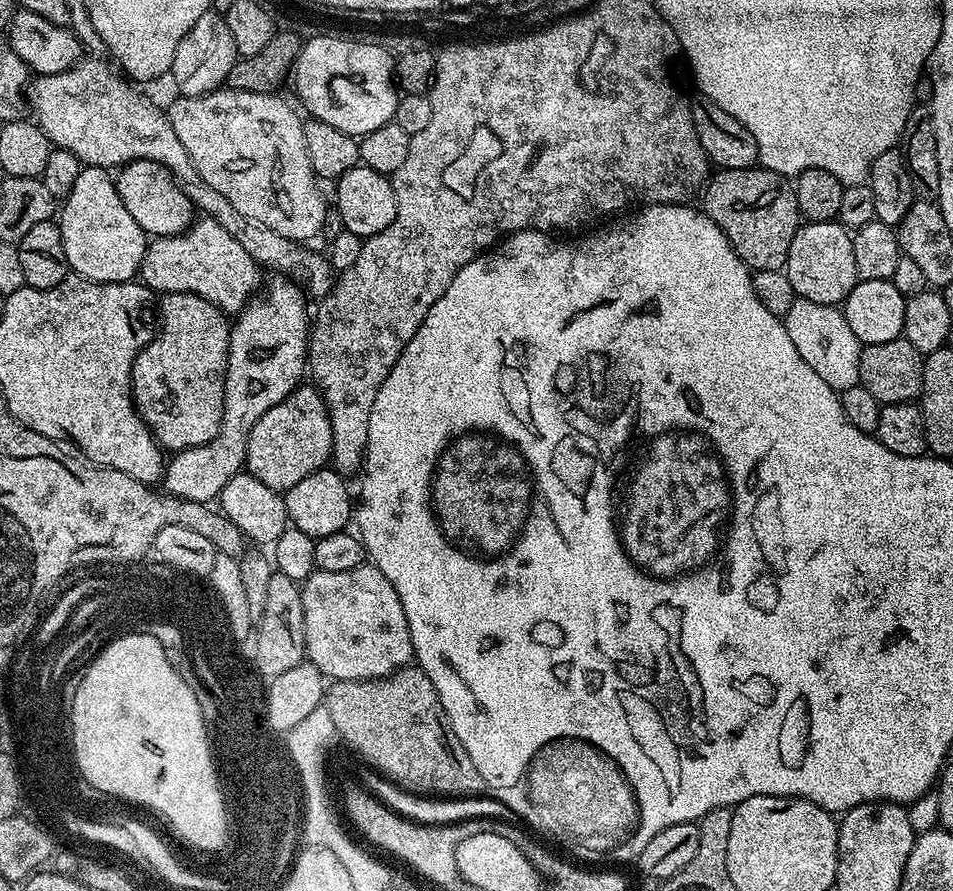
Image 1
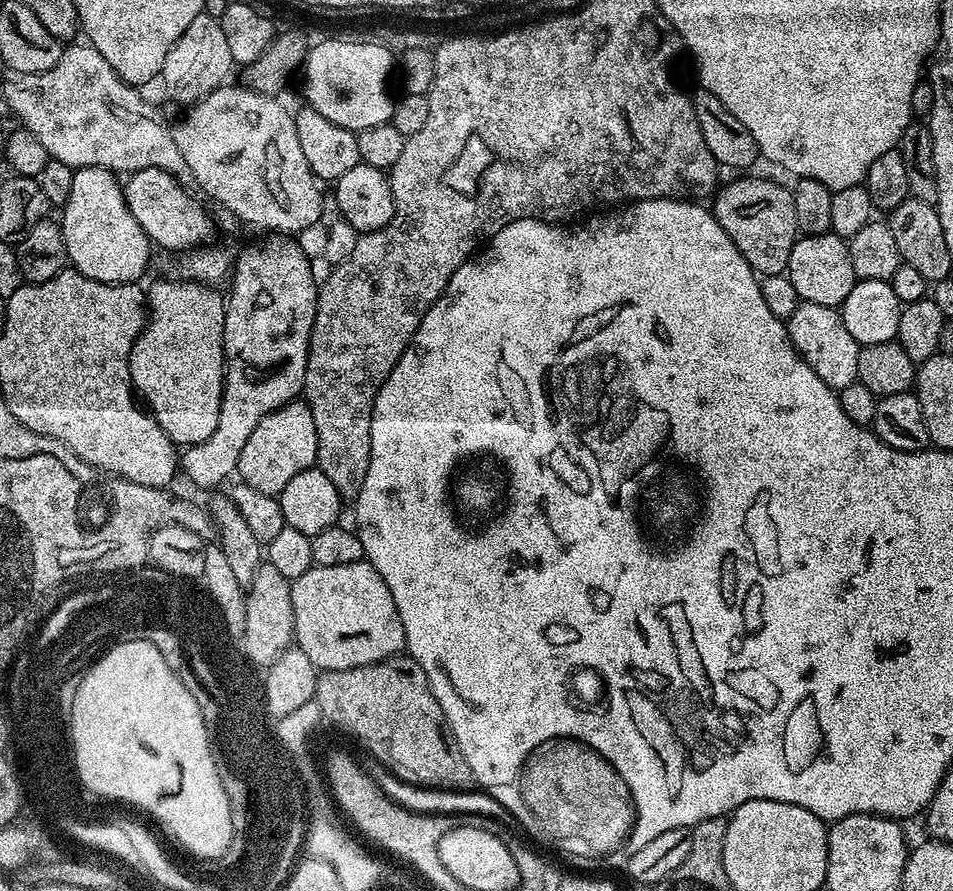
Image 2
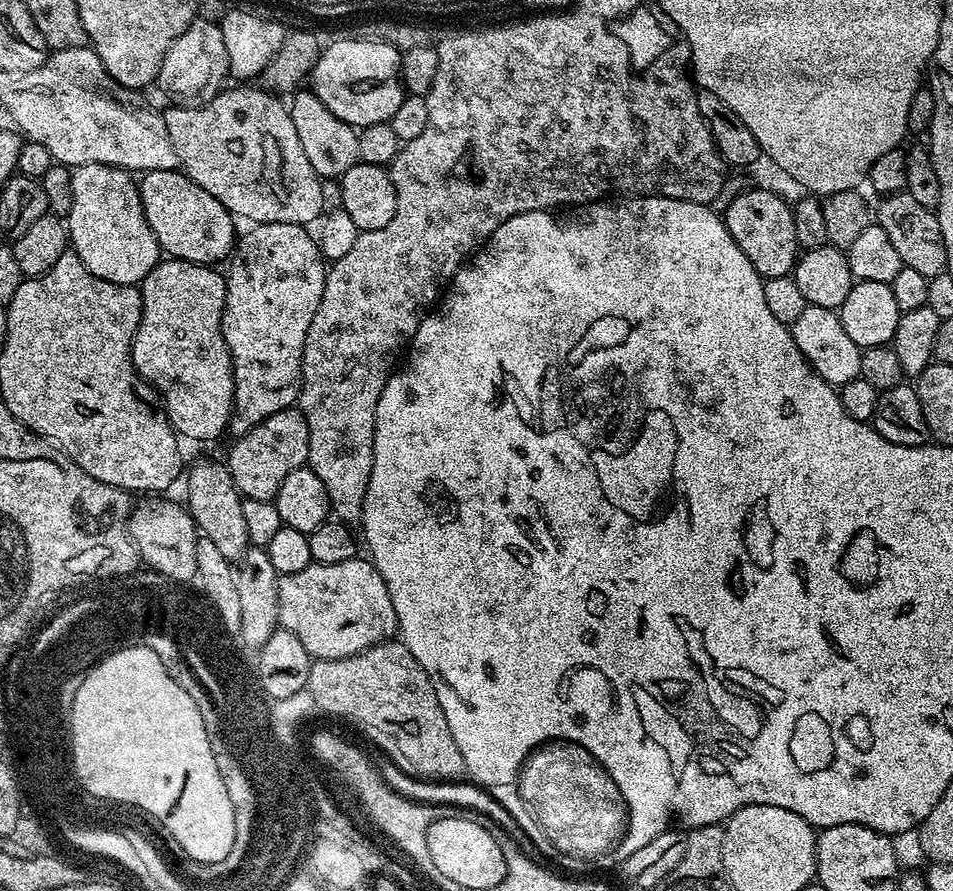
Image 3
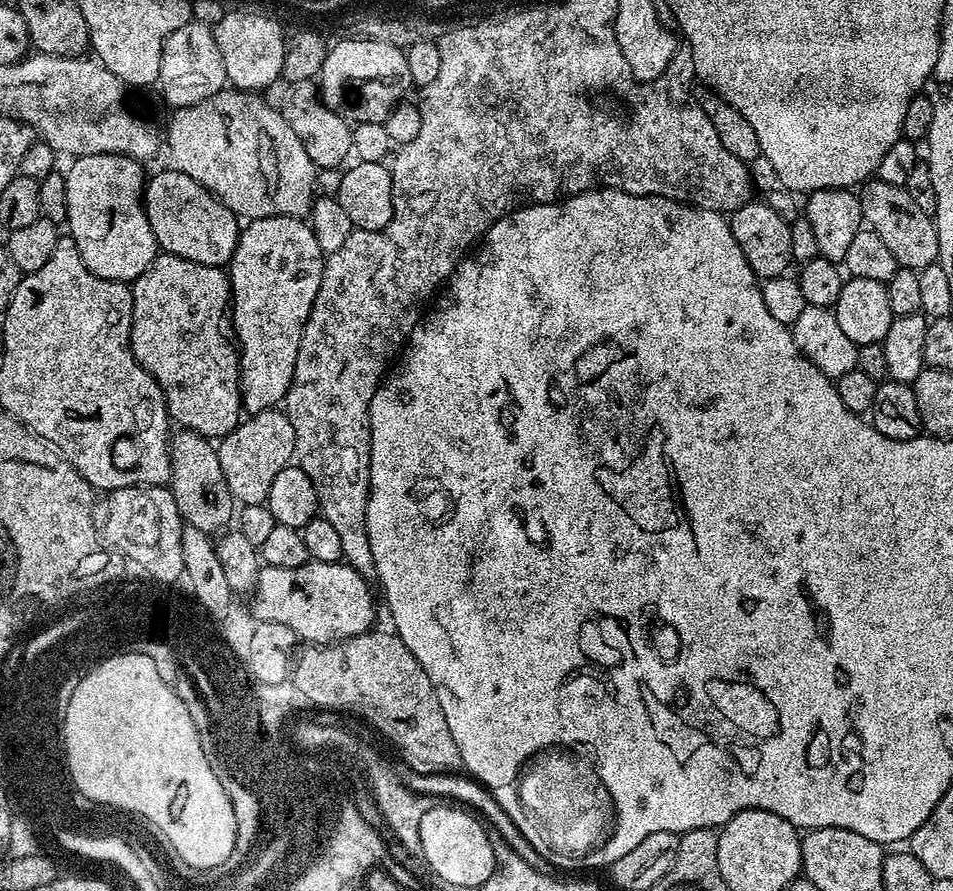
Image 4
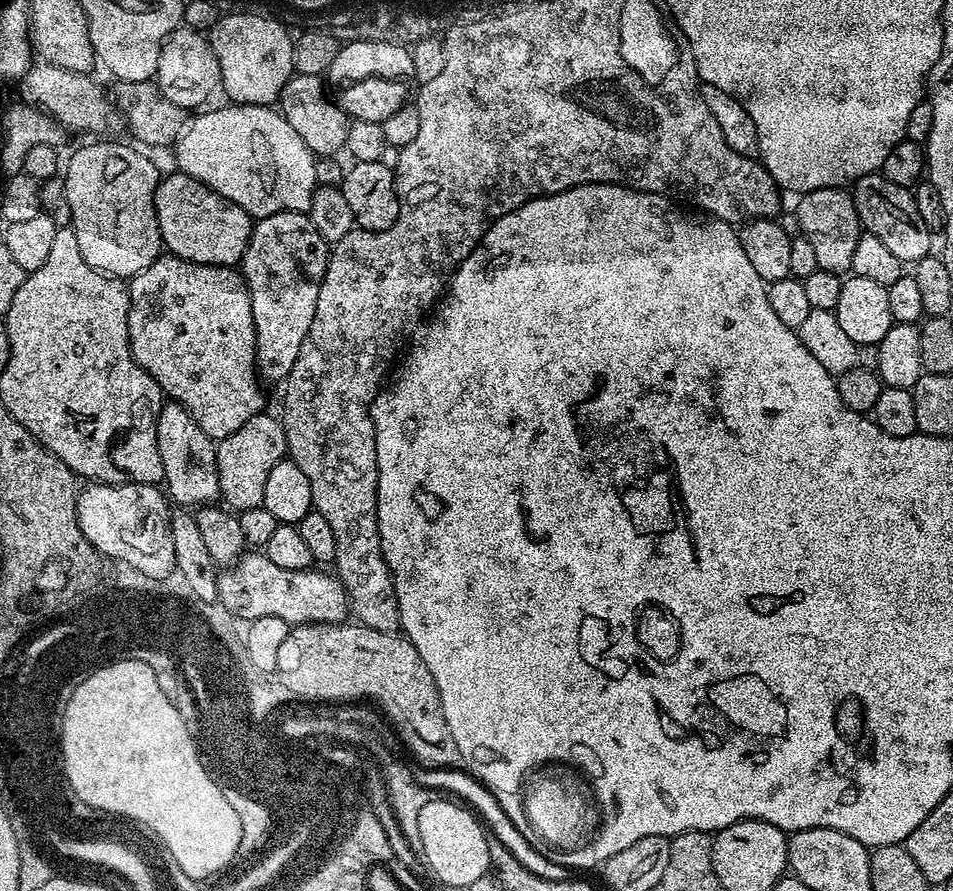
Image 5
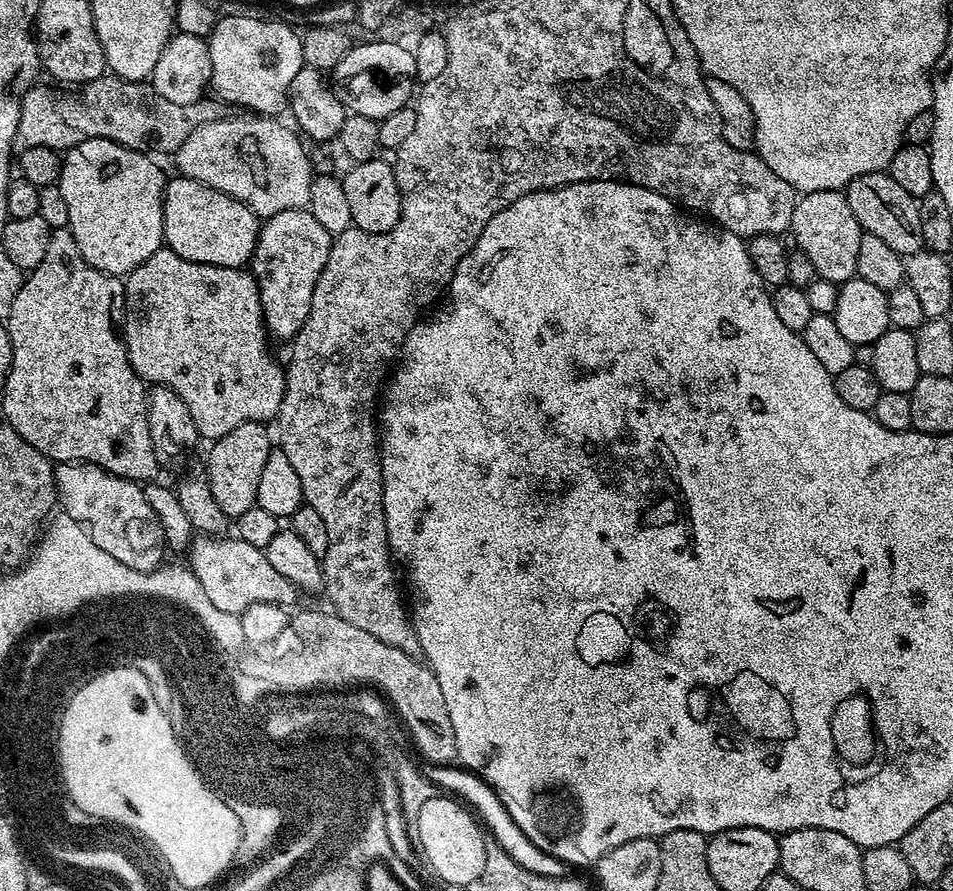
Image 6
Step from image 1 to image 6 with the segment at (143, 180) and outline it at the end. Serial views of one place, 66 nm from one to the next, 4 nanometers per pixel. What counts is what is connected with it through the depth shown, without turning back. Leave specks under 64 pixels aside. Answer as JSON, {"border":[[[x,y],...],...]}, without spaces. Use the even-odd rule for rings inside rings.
{"border":[[[177,175],[164,186],[164,244],[190,262],[223,268],[244,268],[251,261],[260,237],[256,213],[233,196],[222,194],[197,180]]]}

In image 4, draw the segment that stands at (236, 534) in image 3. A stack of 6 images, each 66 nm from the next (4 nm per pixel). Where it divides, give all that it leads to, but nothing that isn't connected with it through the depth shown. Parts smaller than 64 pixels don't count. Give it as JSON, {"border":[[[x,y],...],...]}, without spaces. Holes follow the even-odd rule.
{"border":[[[176,430],[170,436],[172,454],[170,487],[174,494],[174,502],[178,502],[178,510],[185,524],[198,526],[198,530],[209,534],[227,529],[231,525],[228,523],[231,520],[233,523],[234,520],[234,501],[230,494],[230,486],[226,486],[222,462],[218,462],[216,449],[217,445],[209,437],[200,436],[197,432]]]}

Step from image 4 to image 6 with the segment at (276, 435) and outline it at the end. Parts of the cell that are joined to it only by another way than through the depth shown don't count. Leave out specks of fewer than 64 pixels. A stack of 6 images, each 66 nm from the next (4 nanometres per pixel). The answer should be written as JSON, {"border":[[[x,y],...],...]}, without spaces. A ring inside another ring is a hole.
{"border":[[[242,422],[242,426],[234,426],[230,434],[211,441],[206,479],[210,494],[214,494],[214,502],[218,502],[222,514],[229,518],[246,514],[246,510],[256,507],[262,469],[266,467],[266,458],[270,458],[274,450],[273,437],[272,440],[268,437],[266,429],[264,424],[258,422]]]}

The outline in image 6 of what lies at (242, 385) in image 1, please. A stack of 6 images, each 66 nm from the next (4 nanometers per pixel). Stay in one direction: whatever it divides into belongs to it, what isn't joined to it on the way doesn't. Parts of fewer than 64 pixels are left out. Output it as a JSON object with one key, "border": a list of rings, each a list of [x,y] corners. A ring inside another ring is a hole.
{"border":[[[291,208],[267,217],[260,225],[260,237],[250,261],[250,271],[260,291],[264,326],[273,337],[291,341],[312,309],[314,286],[326,266],[333,233],[321,226],[307,208]]]}

